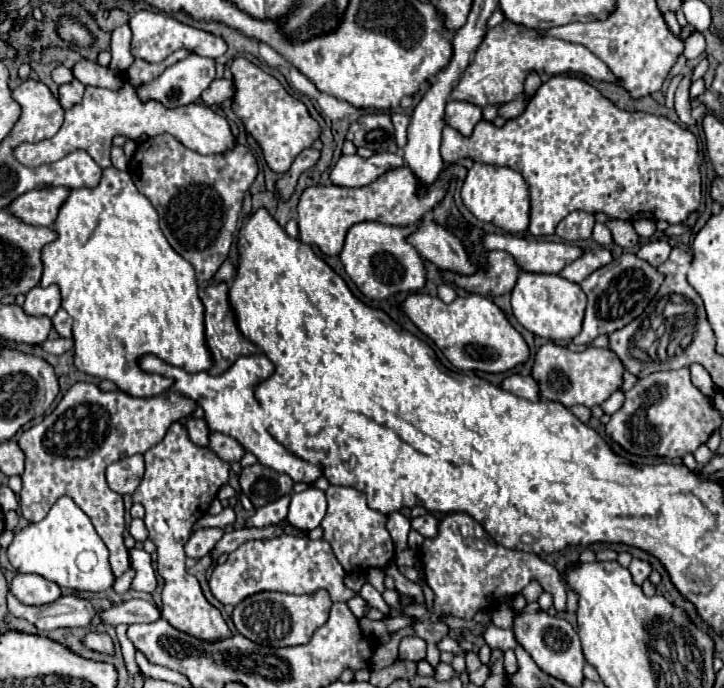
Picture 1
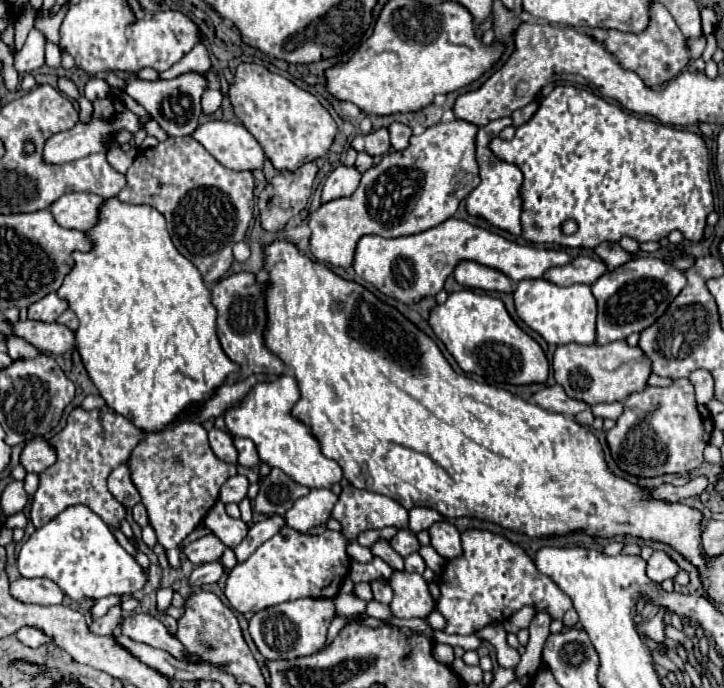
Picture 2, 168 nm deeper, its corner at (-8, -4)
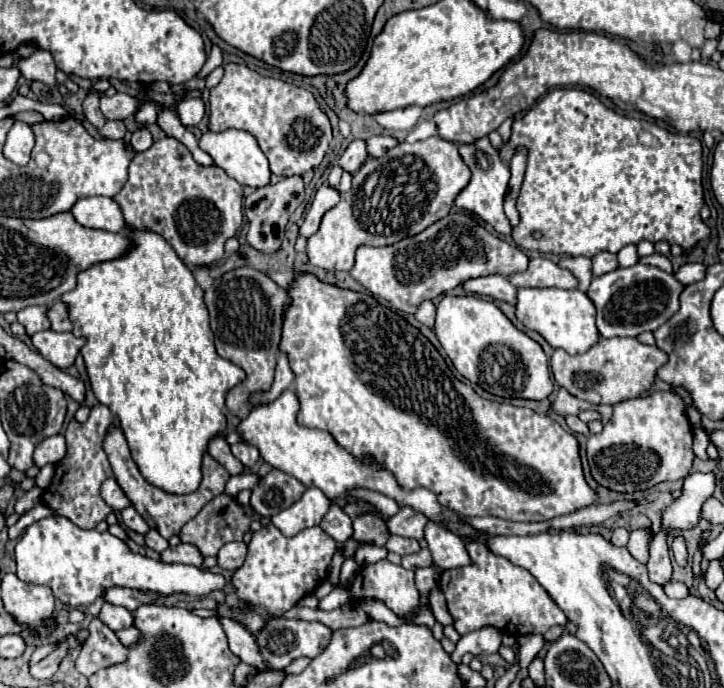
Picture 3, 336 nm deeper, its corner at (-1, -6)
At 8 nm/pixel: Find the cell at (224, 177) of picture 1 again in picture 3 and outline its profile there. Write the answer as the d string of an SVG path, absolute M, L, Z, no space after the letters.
M172 137L160 139L148 151L136 153L136 157L130 163L128 183L114 199L120 203L126 225L132 231L144 229L158 233L190 269L194 269L194 265L210 265L212 261L222 259L226 239L234 237L238 227L242 225L242 185L236 179L228 177L220 167L198 165L192 153L178 139Z

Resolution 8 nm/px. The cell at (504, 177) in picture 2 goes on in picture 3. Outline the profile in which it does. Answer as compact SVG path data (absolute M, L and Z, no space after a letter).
M482 137L482 139L478 139L478 141L472 143L472 145L462 145L462 147L460 147L460 157L462 157L462 161L470 167L472 179L470 179L470 183L458 193L458 197L456 197L454 203L456 203L460 209L466 209L466 211L476 213L480 219L484 219L488 225L492 225L494 231L498 231L498 233L502 233L502 235L508 235L508 233L512 231L512 227L510 227L510 223L508 223L508 219L506 219L506 215L504 215L504 207L502 207L504 195L506 195L506 187L508 187L508 179L510 179L510 169L508 169L508 165L500 159L498 151L490 145L488 137Z

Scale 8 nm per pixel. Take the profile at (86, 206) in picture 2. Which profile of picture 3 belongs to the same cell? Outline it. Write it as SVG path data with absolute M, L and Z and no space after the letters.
M86 197L72 207L72 215L84 227L120 233L126 229L122 209L110 197Z

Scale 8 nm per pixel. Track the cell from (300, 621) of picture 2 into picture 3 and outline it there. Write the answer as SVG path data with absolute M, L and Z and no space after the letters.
M272 617L268 619L268 623L264 625L264 629L258 633L258 645L260 651L264 655L264 659L268 661L268 665L272 669L286 669L294 659L298 657L316 657L318 653L322 653L332 637L332 629L326 627L320 621L300 621L300 619L280 619L280 617Z

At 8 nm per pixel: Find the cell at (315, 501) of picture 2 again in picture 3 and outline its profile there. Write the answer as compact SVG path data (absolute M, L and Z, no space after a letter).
M312 487L294 505L290 505L288 509L274 515L272 523L286 537L294 537L296 533L300 533L306 527L320 525L322 517L328 513L328 507L330 507L328 497L320 489Z

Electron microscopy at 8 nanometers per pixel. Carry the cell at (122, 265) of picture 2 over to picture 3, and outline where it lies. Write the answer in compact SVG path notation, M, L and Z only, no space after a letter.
M128 231L128 235L134 241L134 247L128 251L128 255L122 257L122 259L98 263L98 265L94 265L90 269L82 271L78 275L76 289L70 291L70 293L64 293L62 301L66 301L70 305L70 317L74 321L74 331L72 333L86 337L86 345L82 347L80 353L84 355L84 361L86 361L86 369L88 369L92 391L94 391L96 399L100 403L104 403L120 419L120 429L126 435L132 459L138 465L142 477L146 481L150 481L152 485L160 487L166 493L186 495L186 493L194 493L200 487L200 481L202 481L202 457L208 451L210 439L214 439L216 435L220 435L226 429L226 417L224 417L226 393L232 387L236 387L238 383L242 383L246 379L246 373L238 365L222 359L216 353L216 349L214 349L214 335L210 331L208 311L206 311L206 305L204 305L204 291L194 281L192 271L182 263L182 259L178 259L178 255L174 255L174 249L160 235L156 235L152 231Z

